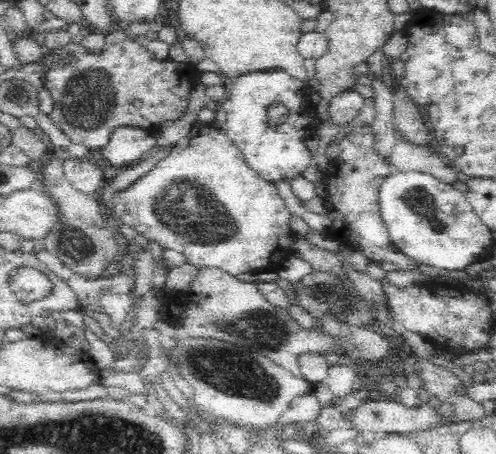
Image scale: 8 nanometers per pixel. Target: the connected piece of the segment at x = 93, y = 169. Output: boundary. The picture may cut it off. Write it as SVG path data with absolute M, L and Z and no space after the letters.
M65 158L64 175L79 193L90 197L94 192L100 193L104 184L102 168L88 159Z

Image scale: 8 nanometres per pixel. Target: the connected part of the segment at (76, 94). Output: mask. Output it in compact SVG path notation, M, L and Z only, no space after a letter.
M118 27L106 35L106 44L100 54L90 54L82 44L70 42L63 48L46 51L40 63L47 69L45 88L54 99L54 110L48 116L70 138L71 144L83 144L92 151L103 149L114 129L119 126L140 128L148 134L156 135L163 122L178 120L187 112L195 76L198 74L192 63L154 60L140 40L132 38Z

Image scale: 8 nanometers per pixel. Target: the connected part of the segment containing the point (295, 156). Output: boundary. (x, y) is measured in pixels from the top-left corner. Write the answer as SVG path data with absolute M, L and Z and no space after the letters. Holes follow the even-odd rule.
M279 69L270 73L246 74L232 84L230 93L216 110L213 125L240 149L246 165L272 184L298 178L311 166L313 154L308 150L306 139L317 129L317 111L312 105L304 105L303 88L306 83ZM274 103L282 104L290 112L282 124L269 121L268 108Z

